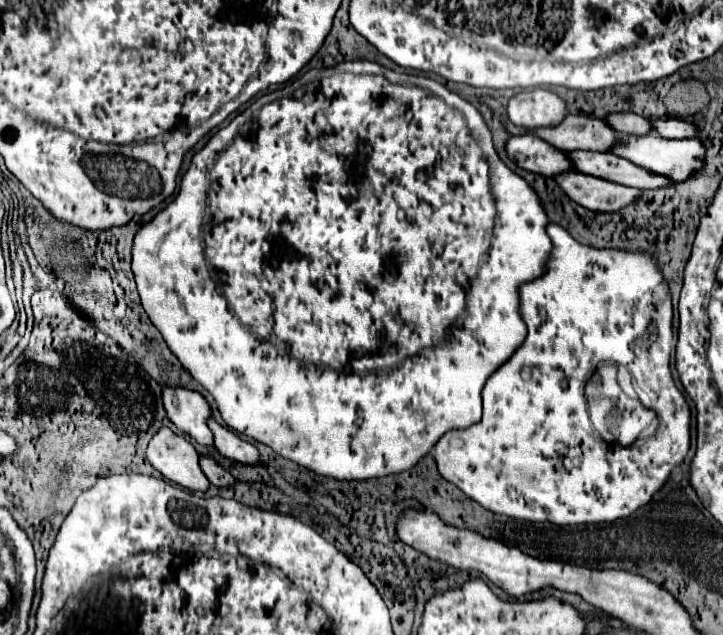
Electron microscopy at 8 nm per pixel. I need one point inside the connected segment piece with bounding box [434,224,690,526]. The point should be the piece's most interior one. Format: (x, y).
(535, 455)

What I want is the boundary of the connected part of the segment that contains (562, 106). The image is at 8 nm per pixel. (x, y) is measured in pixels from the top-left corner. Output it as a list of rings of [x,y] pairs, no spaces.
[[[534,88],[516,94],[508,104],[508,118],[514,126],[536,130],[542,126],[556,126],[568,114],[566,102],[550,90]]]

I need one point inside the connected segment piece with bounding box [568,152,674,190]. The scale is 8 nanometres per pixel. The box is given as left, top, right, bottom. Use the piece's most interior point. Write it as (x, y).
(609, 166)

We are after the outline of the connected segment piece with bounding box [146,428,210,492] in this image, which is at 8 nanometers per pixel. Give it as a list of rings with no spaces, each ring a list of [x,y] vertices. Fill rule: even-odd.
[[[170,428],[158,430],[148,444],[146,456],[148,462],[170,482],[192,492],[206,492],[210,488],[208,478],[200,470],[198,452],[186,438],[174,434]]]

